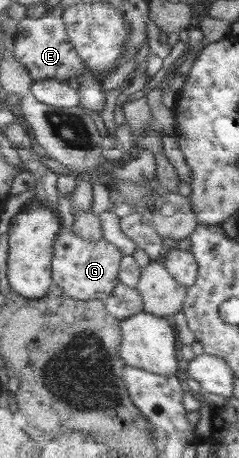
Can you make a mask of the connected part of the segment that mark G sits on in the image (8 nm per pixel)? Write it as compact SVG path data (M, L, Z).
M63 226L59 236L55 239L55 254L53 262L54 285L61 288L65 294L78 300L101 300L106 302L109 296L120 284L119 270L123 251L117 249L117 245L101 239L85 239L74 232L70 232Z

